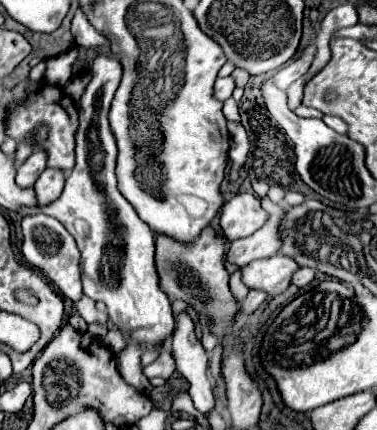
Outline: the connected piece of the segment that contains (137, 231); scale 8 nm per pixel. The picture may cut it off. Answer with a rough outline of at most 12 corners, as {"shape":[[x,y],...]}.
{"shape":[[91,64],[77,164],[43,210],[81,252],[83,294],[129,344],[175,330],[151,228],[117,188],[107,120],[123,68]]}

